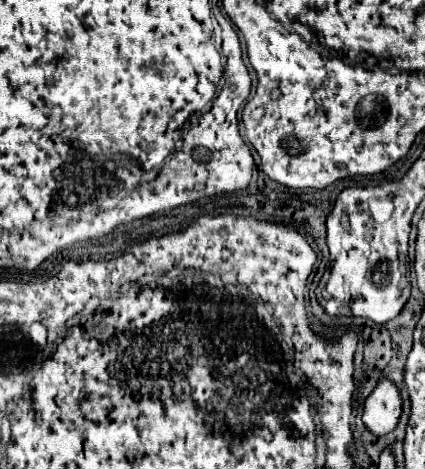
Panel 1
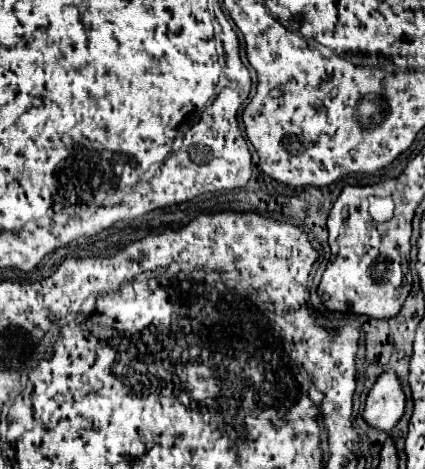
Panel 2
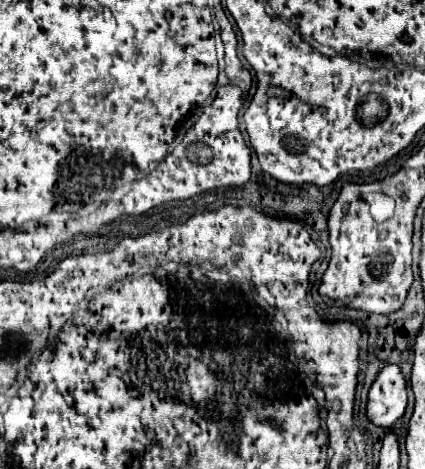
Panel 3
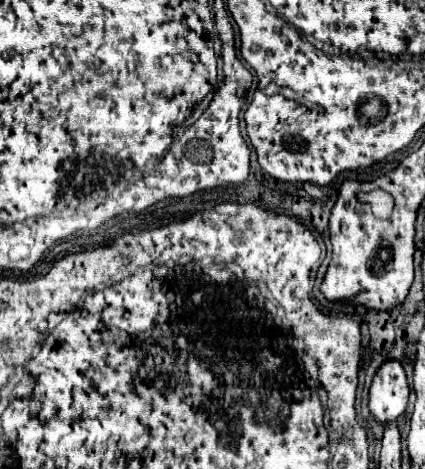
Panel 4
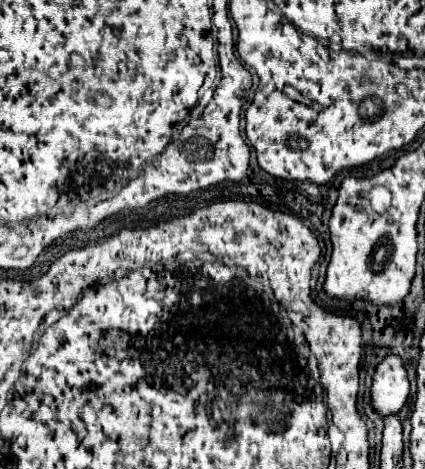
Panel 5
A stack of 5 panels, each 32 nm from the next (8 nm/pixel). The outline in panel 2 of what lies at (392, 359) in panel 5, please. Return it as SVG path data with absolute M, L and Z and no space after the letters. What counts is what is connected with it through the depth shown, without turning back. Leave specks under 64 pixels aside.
M386 368L378 376L376 384L368 394L364 420L376 430L390 432L404 414L404 406L406 406L406 396L402 390L402 382L394 368Z

